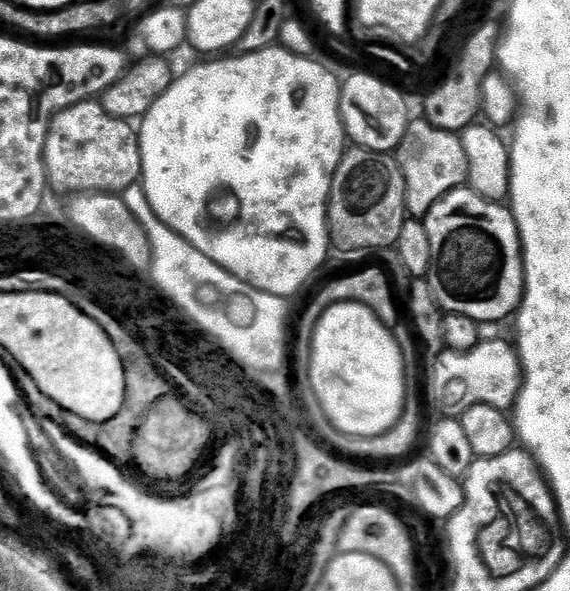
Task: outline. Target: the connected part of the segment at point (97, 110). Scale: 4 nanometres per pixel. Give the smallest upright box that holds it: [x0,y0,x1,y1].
[45,100,141,196]

